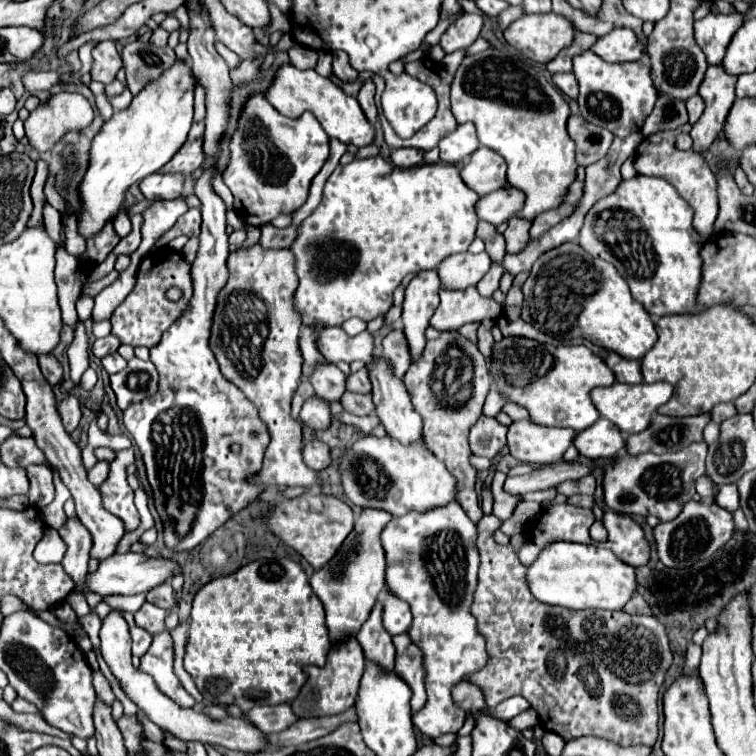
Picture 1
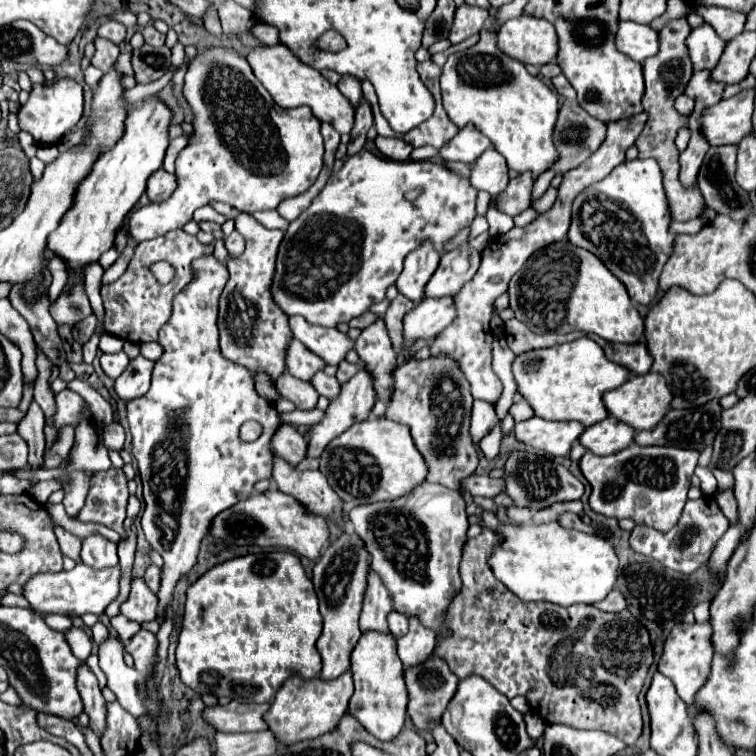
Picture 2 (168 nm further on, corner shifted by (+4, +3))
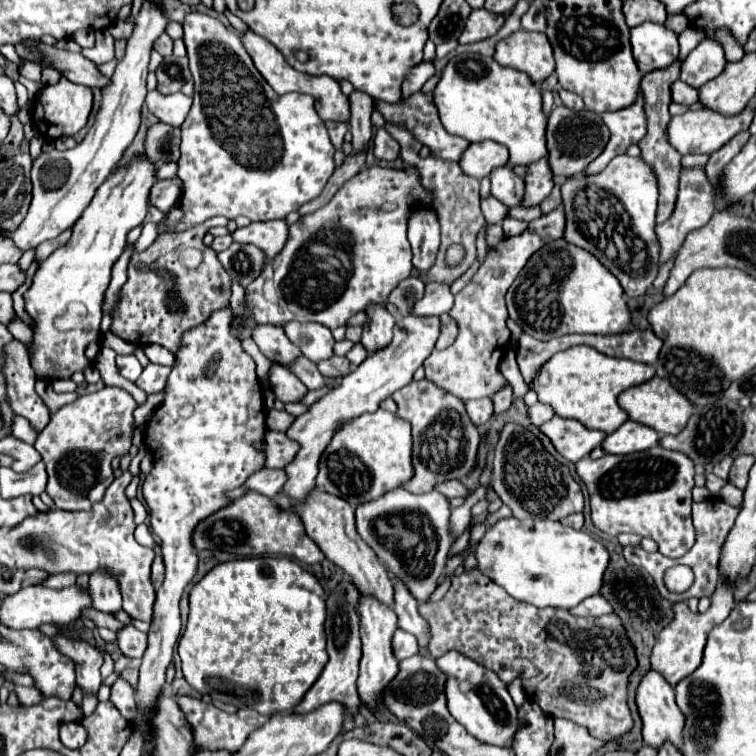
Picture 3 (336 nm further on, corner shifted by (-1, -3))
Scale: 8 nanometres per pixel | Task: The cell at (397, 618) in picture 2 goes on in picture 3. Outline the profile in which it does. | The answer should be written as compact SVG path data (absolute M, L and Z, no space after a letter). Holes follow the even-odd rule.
M401 628L395 632L393 636L393 654L397 656L397 660L405 660L409 656L415 656L419 652L417 648L417 638L409 632L403 632Z

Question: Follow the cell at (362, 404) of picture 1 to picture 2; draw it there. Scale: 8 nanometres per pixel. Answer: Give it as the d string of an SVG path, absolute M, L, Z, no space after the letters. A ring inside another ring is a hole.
M318 372L316 378L312 378L312 386L322 394L326 396L328 400L336 398L336 394L340 394L340 382L336 378L330 378L326 376L324 372Z

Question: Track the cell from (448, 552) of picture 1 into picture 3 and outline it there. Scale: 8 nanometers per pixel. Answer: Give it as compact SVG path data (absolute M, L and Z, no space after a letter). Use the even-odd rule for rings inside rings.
M395 488L393 492L385 492L385 496L355 508L359 536L387 564L387 570L407 584L409 592L417 600L429 598L437 588L437 578L445 570L447 552L453 544L447 530L449 514L451 508L447 498L435 490L417 496L403 488Z

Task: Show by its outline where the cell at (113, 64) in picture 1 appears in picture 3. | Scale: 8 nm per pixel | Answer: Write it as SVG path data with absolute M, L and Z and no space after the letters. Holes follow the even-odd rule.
M99 30L99 32L97 32L95 46L83 50L81 54L83 54L85 58L89 58L91 62L95 62L97 66L113 60L113 58L115 58L115 52L113 52L113 36L109 34L109 30Z

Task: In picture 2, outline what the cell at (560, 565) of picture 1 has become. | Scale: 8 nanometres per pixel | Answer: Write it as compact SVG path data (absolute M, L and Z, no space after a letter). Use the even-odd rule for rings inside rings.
M558 522L550 524L524 524L524 526L498 526L498 534L502 536L502 544L496 546L490 566L492 572L500 582L506 584L508 590L512 590L520 600L524 602L552 602L558 606L572 606L572 604L594 604L604 600L614 584L616 584L616 574L618 574L618 558L614 552L614 546L604 540L596 538L584 532L574 532L558 526Z

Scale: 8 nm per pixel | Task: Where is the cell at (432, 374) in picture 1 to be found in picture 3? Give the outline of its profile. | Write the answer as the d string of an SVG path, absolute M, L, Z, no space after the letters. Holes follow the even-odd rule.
M429 380L409 382L405 388L399 388L393 398L399 404L397 416L409 420L413 426L413 480L401 484L401 488L413 494L425 494L431 492L437 482L461 478L475 468L479 432L469 420L461 400Z

